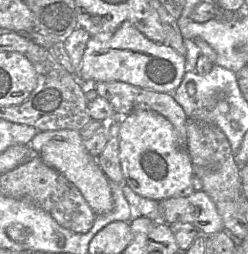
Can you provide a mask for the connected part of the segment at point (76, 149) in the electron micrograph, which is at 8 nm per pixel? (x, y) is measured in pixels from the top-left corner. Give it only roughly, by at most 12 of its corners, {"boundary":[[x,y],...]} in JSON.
{"boundary":[[78,131],[37,132],[27,146],[75,185],[96,215],[109,179]]}

